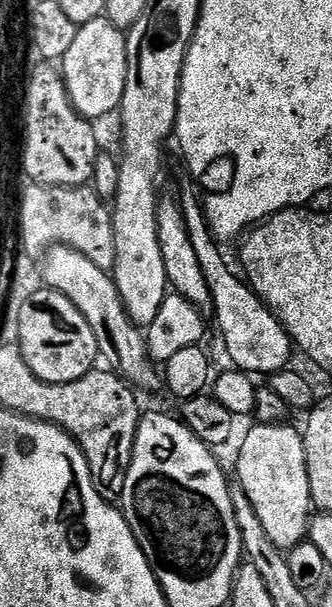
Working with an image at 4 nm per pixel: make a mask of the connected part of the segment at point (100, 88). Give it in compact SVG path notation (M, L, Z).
M105 16L79 25L76 39L60 62L69 98L77 112L94 122L121 107L124 84L127 82L125 33L112 25Z

